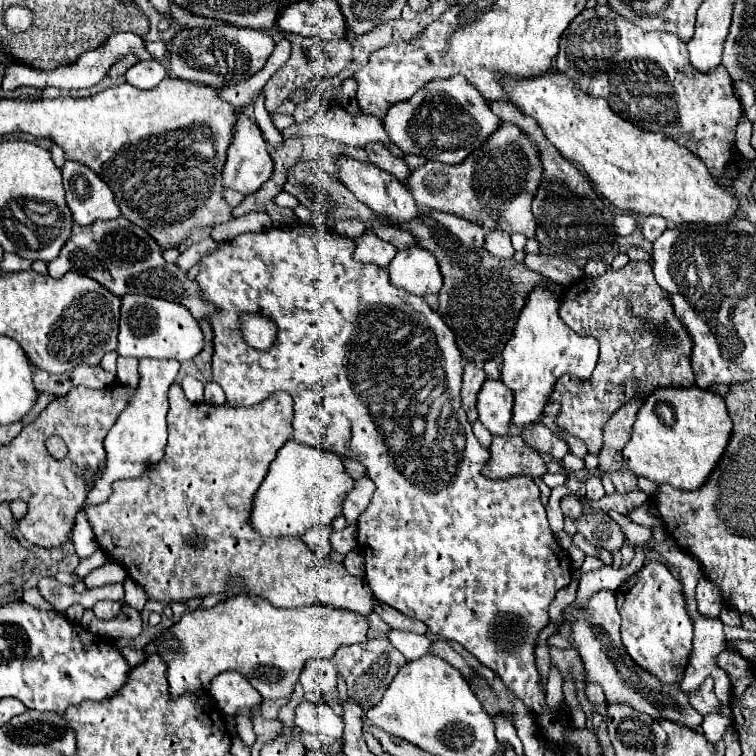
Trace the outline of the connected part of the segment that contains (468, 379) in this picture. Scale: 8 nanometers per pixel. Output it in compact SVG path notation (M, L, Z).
M467 362L465 366L465 374L463 374L463 390L461 390L461 398L463 398L463 408L469 416L469 422L473 424L477 420L477 408L475 408L475 402L477 402L477 394L485 382L487 374L483 368L479 368L477 364L471 364Z

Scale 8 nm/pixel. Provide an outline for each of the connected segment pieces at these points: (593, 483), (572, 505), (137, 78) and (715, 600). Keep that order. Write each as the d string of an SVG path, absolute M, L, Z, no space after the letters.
M589 476L587 482L585 482L585 488L587 488L587 498L593 498L593 500L597 500L597 498L601 498L605 494L603 484L601 484L601 480L597 476Z
M574 495L565 497L565 500L561 502L561 510L563 510L563 514L565 516L569 516L569 518L577 518L577 516L581 516L581 504L579 504L579 499Z
M155 60L153 62L137 62L125 74L127 82L141 88L141 90L151 90L165 76L167 76L167 68L161 62L155 62Z
M705 576L699 580L699 584L695 588L695 600L697 600L699 614L705 618L719 618L719 612L725 606L721 588L715 582L707 580Z

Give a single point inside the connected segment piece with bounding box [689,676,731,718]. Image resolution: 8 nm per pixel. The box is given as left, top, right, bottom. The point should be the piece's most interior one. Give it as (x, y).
(703, 698)

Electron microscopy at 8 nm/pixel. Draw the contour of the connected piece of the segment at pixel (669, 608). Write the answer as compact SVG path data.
M647 562L617 590L617 608L623 618L621 636L629 656L659 680L679 682L691 654L693 620L685 608L683 584L661 562Z

